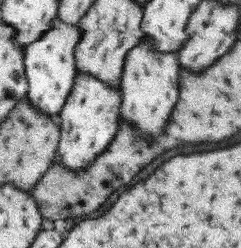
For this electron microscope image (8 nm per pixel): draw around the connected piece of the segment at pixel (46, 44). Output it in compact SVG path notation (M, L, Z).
M57 17L53 25L53 29L44 33L43 38L23 48L23 65L29 91L25 99L29 99L34 109L38 109L40 113L48 117L58 116L74 87L74 81L78 75L74 50L76 50L82 33L78 26L65 25Z

